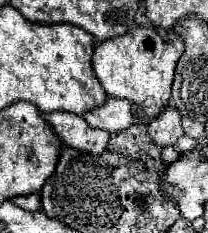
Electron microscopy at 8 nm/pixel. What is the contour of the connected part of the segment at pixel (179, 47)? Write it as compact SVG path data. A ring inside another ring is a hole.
M132 26L124 36L104 40L94 48L94 72L110 98L126 98L138 104L136 124L148 124L160 114L170 100L170 86L178 58L184 52L184 40L174 38L168 42L156 32L156 28Z

